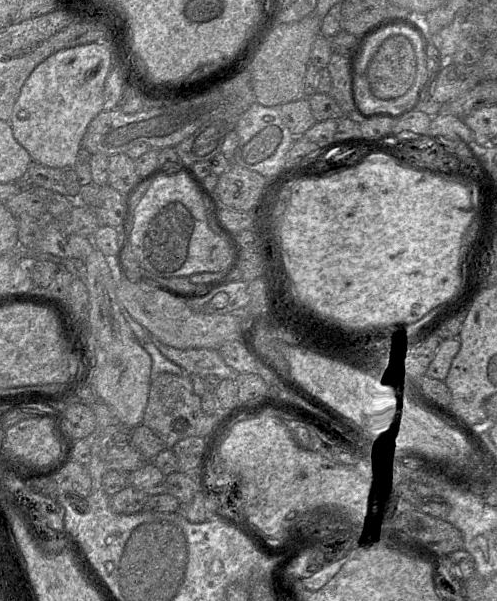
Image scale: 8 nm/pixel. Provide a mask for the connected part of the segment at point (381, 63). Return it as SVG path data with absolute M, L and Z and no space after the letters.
M403 35L385 39L368 66L371 94L383 101L404 96L416 77L416 56L410 41Z

